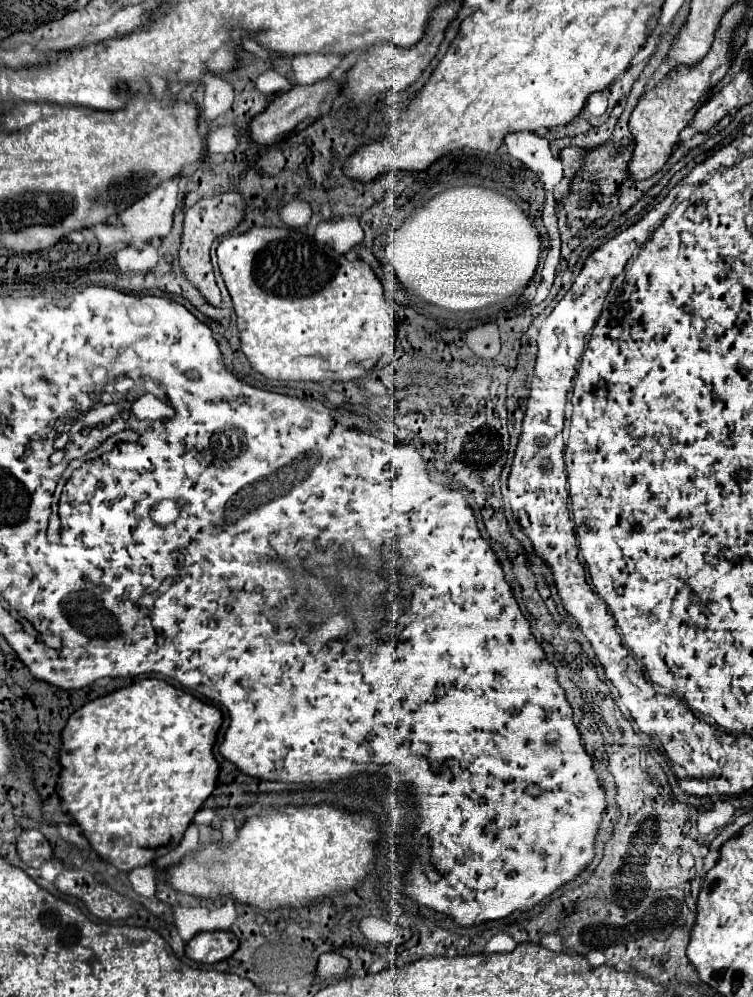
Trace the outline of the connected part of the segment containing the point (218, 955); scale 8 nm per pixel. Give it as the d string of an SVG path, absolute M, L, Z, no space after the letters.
M226 930L198 932L186 944L186 956L202 964L214 964L230 958L236 952L236 948L238 948L238 938L232 932Z

